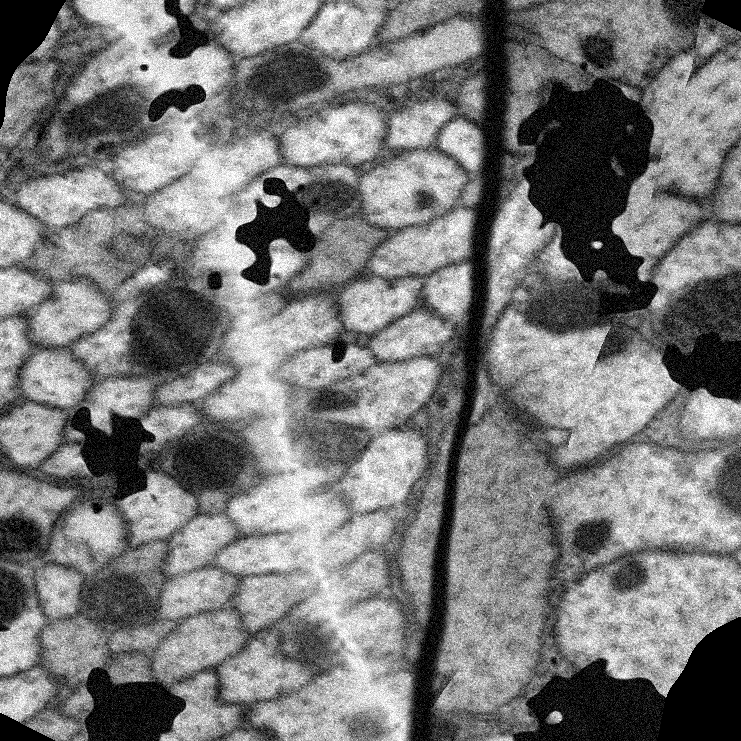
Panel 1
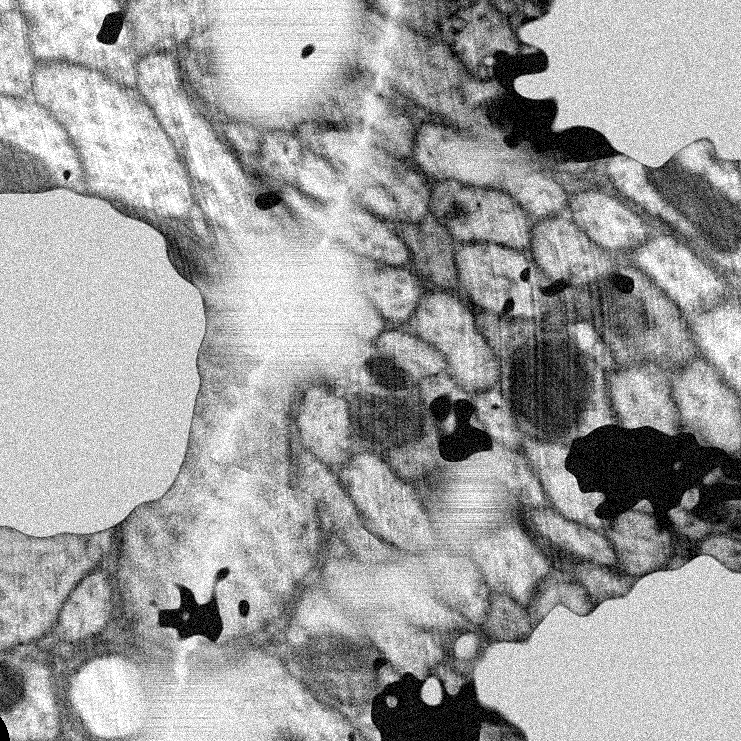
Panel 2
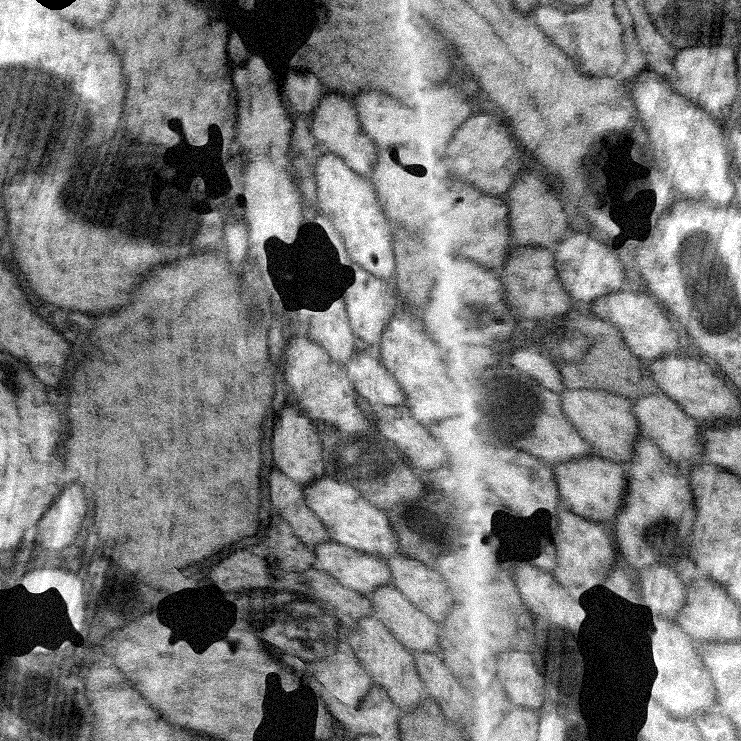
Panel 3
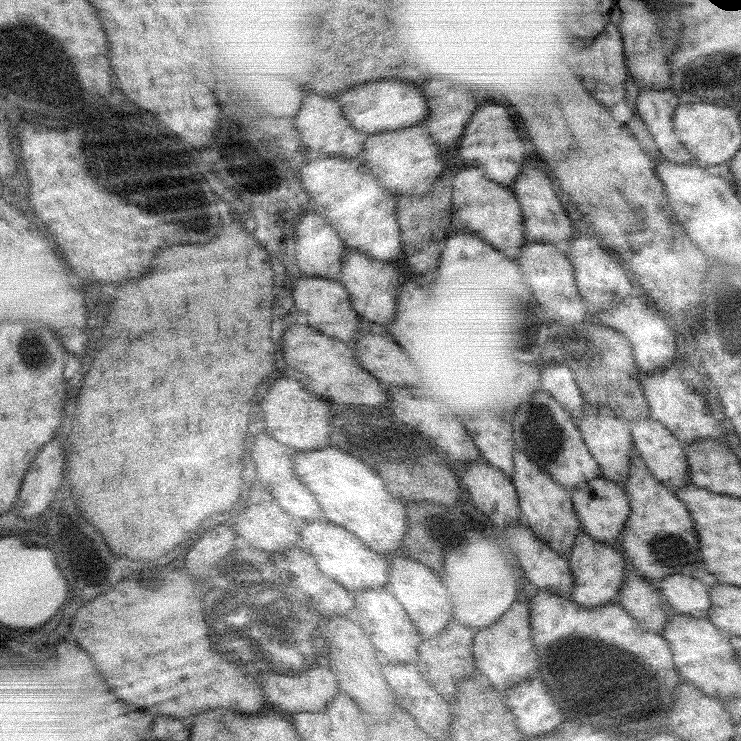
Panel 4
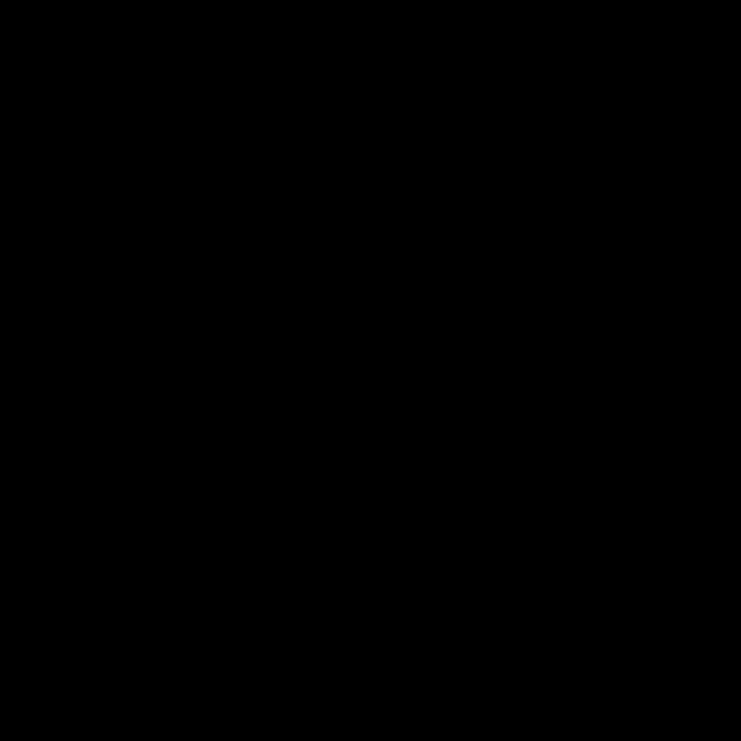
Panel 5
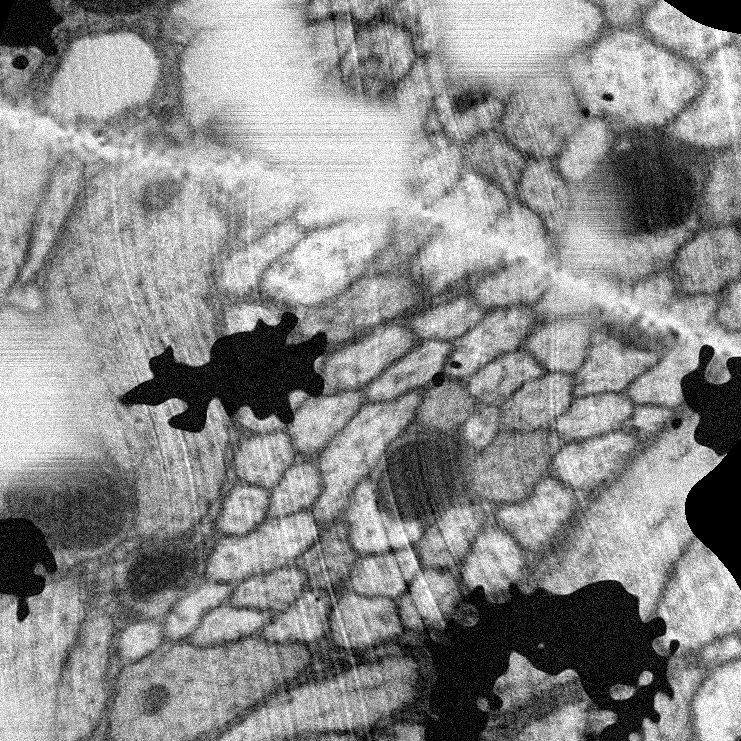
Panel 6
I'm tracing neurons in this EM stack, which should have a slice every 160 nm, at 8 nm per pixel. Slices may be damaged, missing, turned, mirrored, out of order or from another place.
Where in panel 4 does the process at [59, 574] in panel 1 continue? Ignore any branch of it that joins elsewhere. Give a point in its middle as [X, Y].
[535, 714]

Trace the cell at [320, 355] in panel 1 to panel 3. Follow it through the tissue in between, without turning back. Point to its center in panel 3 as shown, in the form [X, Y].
[372, 381]

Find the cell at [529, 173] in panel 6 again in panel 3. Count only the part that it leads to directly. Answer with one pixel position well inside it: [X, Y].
[500, 616]

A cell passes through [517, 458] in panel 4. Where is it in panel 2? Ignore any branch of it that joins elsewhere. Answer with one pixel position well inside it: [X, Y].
[570, 484]

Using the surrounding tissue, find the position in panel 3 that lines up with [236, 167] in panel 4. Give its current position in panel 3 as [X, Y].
[235, 150]

